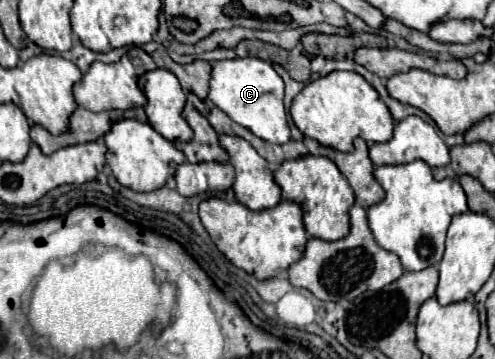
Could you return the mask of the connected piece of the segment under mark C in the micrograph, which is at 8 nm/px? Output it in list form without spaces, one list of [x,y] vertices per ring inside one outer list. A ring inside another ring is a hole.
[[[252,56],[216,62],[212,66],[208,98],[258,138],[270,144],[286,144],[290,140],[288,116],[284,110],[284,82],[270,62]]]

